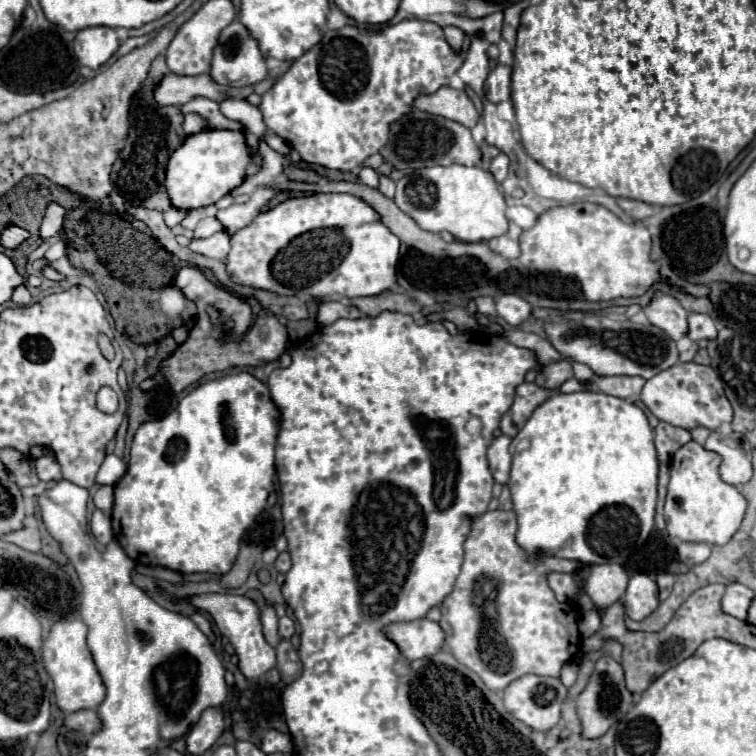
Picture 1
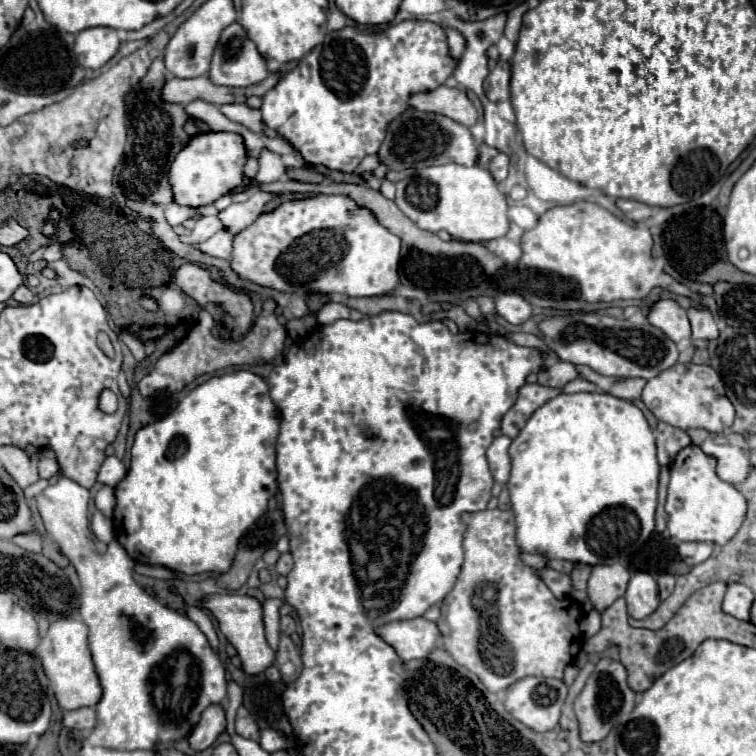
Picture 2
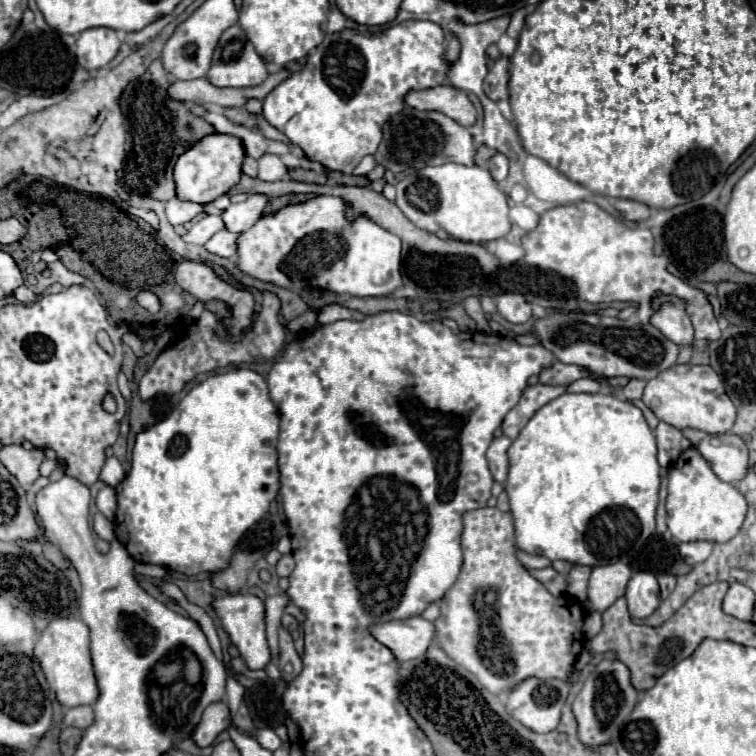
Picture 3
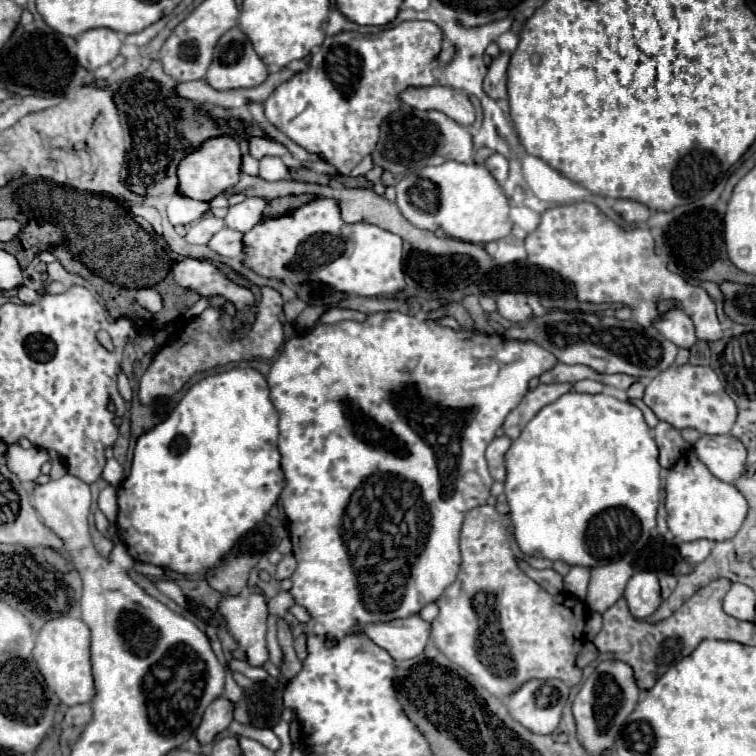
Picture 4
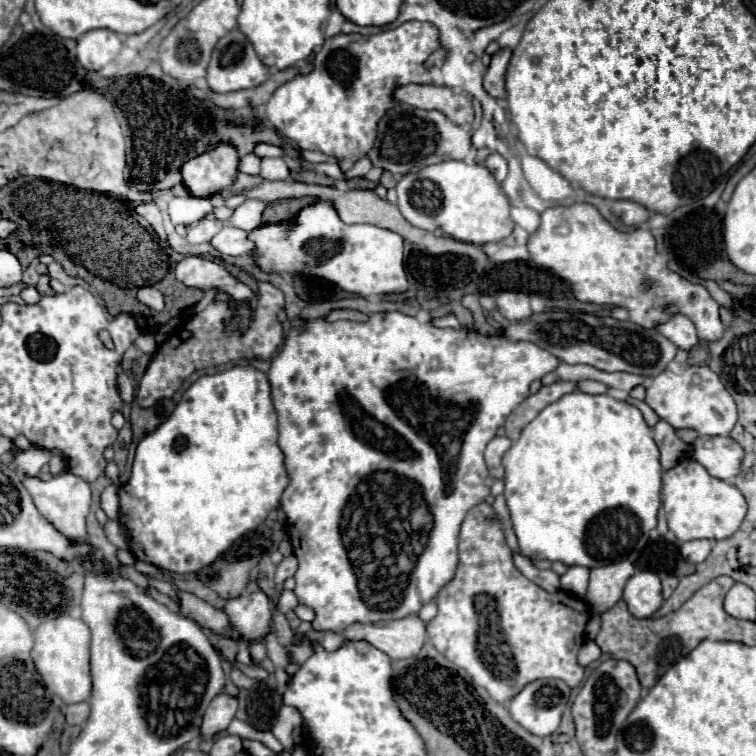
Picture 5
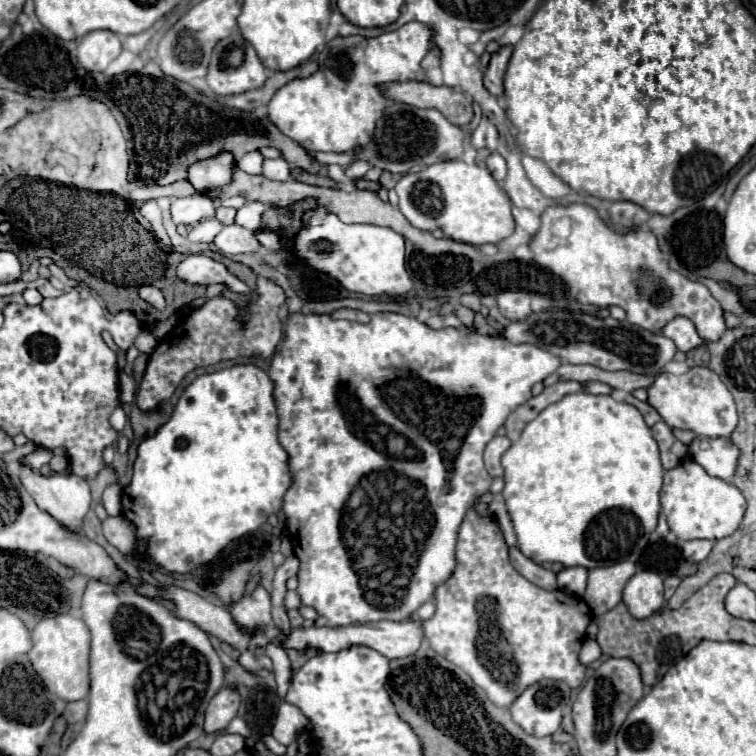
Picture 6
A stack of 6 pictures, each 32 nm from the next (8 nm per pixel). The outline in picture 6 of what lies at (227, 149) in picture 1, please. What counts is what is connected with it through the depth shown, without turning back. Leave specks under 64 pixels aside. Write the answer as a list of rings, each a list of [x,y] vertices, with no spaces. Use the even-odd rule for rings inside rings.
[[[222,152],[216,160],[202,160],[200,164],[188,168],[188,180],[194,184],[194,188],[224,186],[232,176],[232,164],[232,156]]]

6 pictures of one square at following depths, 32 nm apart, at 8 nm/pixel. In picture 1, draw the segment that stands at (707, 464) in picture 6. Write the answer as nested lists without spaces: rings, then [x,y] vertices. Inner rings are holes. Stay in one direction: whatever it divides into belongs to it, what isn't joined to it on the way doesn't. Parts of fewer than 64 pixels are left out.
[[[712,432],[704,442],[704,448],[720,454],[720,478],[732,486],[740,486],[752,476],[752,448],[744,434]]]

